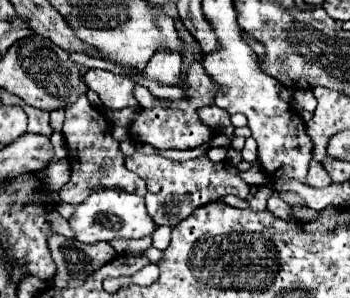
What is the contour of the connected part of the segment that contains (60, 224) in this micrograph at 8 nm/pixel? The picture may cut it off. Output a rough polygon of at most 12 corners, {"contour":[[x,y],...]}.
{"contour":[[56,209],[49,211],[46,220],[49,226],[63,236],[73,232],[67,220]]}

